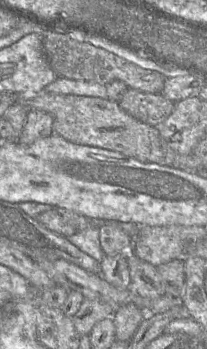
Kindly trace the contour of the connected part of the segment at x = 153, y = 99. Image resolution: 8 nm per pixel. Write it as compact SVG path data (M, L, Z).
M128 88L121 97L119 106L135 119L156 127L171 114L174 102L161 93L145 93Z

